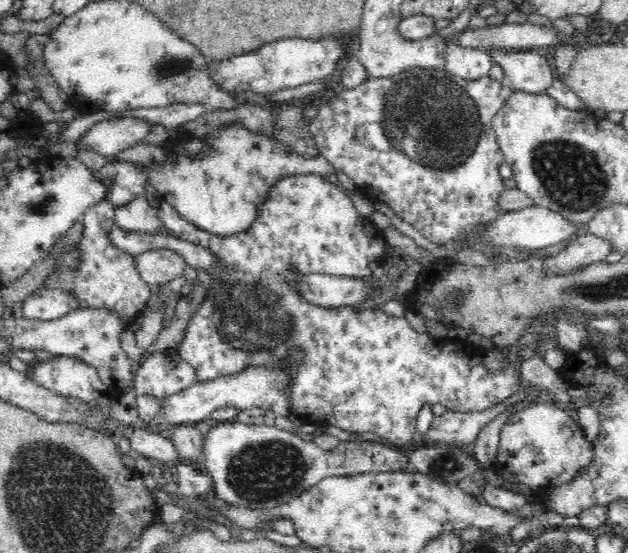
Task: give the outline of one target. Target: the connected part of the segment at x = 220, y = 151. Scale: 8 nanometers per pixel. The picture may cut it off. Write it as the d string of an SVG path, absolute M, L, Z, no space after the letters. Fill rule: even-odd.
M237 122L231 123L224 130L212 131L204 142L205 145L209 145L209 152L197 154L194 157L186 157L180 153L172 154L165 148L167 160L148 169L149 180L147 182L157 189L157 196L169 203L181 215L181 218L193 223L201 231L214 235L235 235L247 230L256 219L263 199L268 197L269 187L281 177L316 174L327 178L331 172L339 173L320 153L317 156L301 156L296 152L290 152L288 146L280 144L271 136L249 131Z

